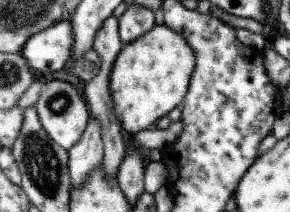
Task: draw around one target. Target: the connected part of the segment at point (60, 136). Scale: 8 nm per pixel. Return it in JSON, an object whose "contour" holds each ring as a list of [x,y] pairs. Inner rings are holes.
{"contour":[[[58,80],[43,84],[35,101],[35,110],[39,124],[48,138],[66,151],[80,139],[90,116],[87,103],[77,93],[76,88],[66,81]]]}

